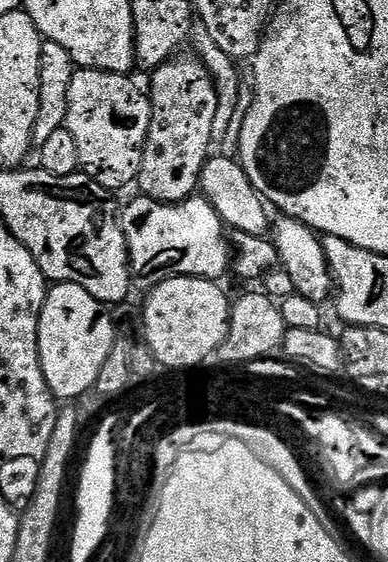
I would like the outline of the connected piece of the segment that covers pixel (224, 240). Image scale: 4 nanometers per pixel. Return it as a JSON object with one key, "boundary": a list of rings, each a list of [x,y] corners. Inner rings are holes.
{"boundary":[[[146,197],[138,198],[121,211],[127,252],[131,258],[131,278],[136,288],[150,289],[161,281],[177,277],[219,281],[223,274],[228,274],[233,256],[228,244],[228,232],[225,230],[223,218],[215,212],[208,199],[192,197],[180,203],[158,203]]]}

